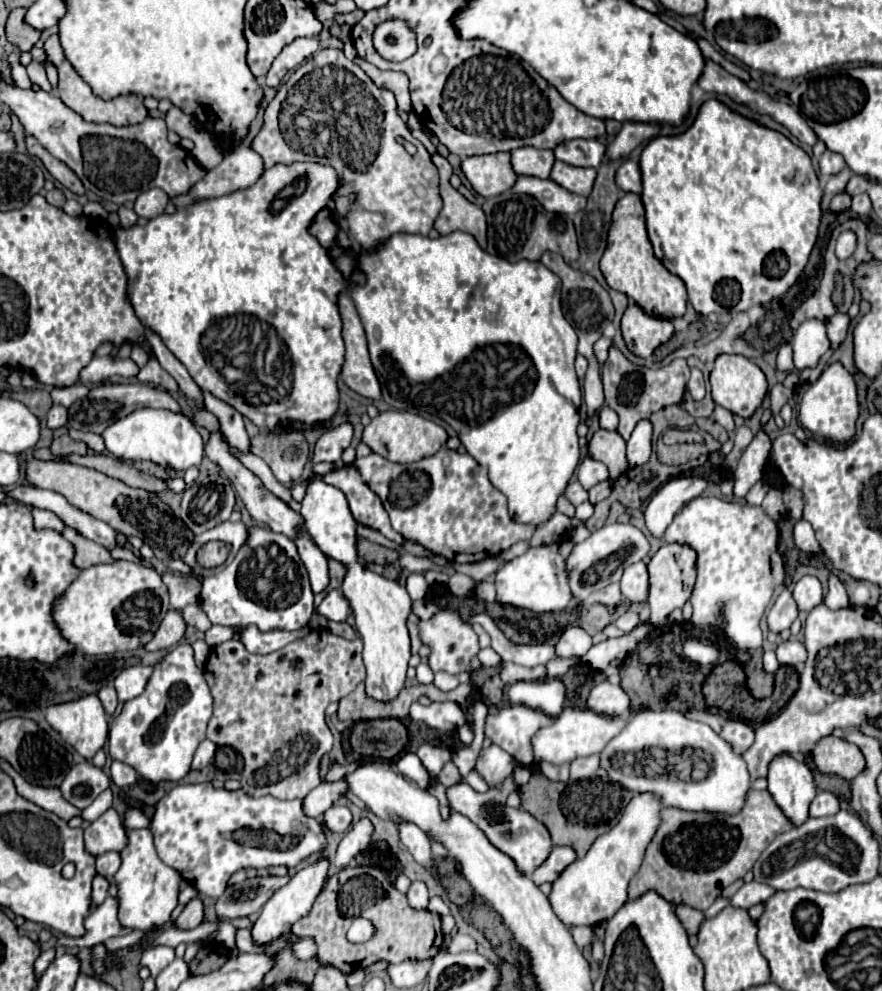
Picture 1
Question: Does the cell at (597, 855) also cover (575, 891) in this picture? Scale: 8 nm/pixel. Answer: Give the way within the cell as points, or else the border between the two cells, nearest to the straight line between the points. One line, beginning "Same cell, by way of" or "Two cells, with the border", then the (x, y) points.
Same cell, by way of (582, 873)

